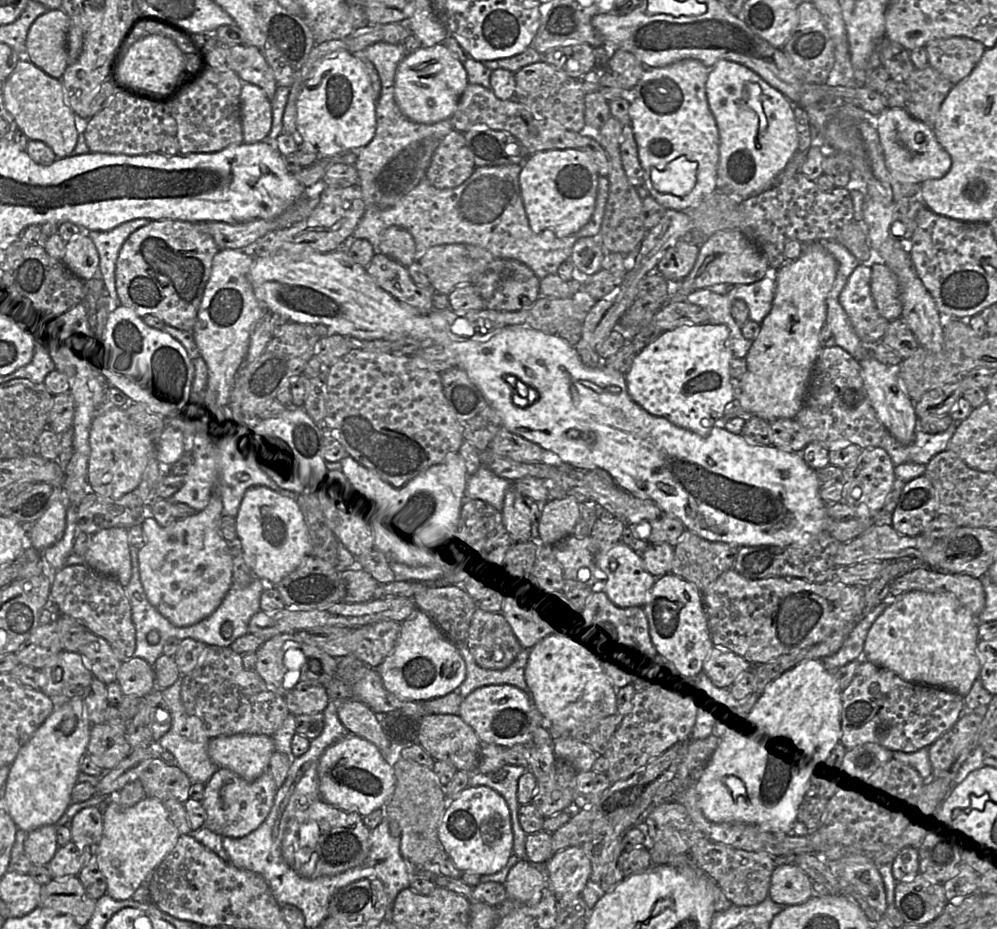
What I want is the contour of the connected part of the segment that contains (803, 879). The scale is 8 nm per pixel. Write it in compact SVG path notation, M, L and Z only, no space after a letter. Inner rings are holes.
M782 864L774 870L769 895L783 906L799 905L814 896L807 874L795 864Z

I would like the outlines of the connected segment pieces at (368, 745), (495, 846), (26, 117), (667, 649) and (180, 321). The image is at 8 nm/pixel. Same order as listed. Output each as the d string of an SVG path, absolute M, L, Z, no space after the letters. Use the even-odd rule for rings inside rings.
M348 733L322 754L318 765L319 792L322 800L345 812L364 817L381 809L396 787L393 767L370 741Z
M468 786L459 796L448 802L438 829L439 840L455 866L463 873L479 876L500 871L513 853L513 831L511 814L505 799L487 786Z
M21 57L4 81L2 96L5 108L29 140L44 142L57 158L71 156L78 140L76 115L67 103L60 79L49 76L26 57Z
M672 573L657 577L643 609L648 620L651 640L659 655L665 657L682 674L695 674L705 670L706 659L714 644L711 640L708 620L703 608L702 592L694 584Z
M162 219L134 231L124 242L116 261L115 283L122 306L131 308L139 317L154 315L167 325L192 332L206 284L209 280L214 256L219 247L213 237L197 229L198 223Z

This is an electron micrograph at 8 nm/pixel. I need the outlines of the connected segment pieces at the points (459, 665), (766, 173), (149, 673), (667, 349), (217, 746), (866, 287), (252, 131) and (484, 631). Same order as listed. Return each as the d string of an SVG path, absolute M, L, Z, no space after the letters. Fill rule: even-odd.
M420 609L401 623L401 631L392 652L377 668L384 688L408 701L429 701L441 698L458 687L466 677L466 665L453 643Z
M719 60L710 68L706 96L719 129L718 189L729 196L746 199L760 194L775 184L776 177L798 152L798 133L794 105L783 93L772 87L746 66Z
M138 657L122 663L116 681L123 695L135 696L139 699L149 695L156 688L153 667Z
M723 324L683 325L665 331L634 359L625 375L628 394L648 413L665 418L675 426L699 436L708 436L715 425L720 425L726 405L734 399L733 379L730 376L730 362L733 358L730 332Z
M266 735L220 736L208 743L208 755L217 768L228 769L249 782L268 770L275 751L272 736Z
M859 263L839 296L854 332L869 347L882 340L889 325L889 321L879 313L872 297L871 274L871 263Z
M243 83L240 110L244 143L262 142L272 125L272 105L265 92L254 84Z
M479 608L473 614L465 644L475 662L490 670L506 669L523 648L501 613Z

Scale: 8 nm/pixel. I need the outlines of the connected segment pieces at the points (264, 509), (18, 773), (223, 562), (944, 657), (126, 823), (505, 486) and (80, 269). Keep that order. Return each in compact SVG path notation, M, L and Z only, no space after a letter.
M264 485L250 487L241 500L235 519L244 559L263 583L275 586L310 554L308 529L300 507L283 493Z
M83 697L56 703L57 707L19 750L2 790L12 820L27 833L41 826L55 825L64 814L71 804L81 760L87 754L91 724Z
M217 488L212 491L206 508L193 516L177 519L167 527L160 526L153 517L142 522L144 541L138 551L140 580L148 601L175 626L191 626L210 616L232 587L232 557L220 530L222 516L221 490Z
M910 591L889 600L890 604L867 633L862 659L895 673L905 681L944 688L965 697L979 677L981 669L977 619L951 592Z
M115 796L106 805L102 817L103 832L94 847L94 857L107 883L106 894L118 901L129 900L173 850L180 835L169 820L163 803L152 797L143 798L134 806L124 807Z
M481 465L473 475L468 476L465 499L486 502L502 512L505 494L511 485L511 481L497 476Z
M80 229L80 232L66 243L62 262L83 281L92 279L100 270L97 249L86 231Z

